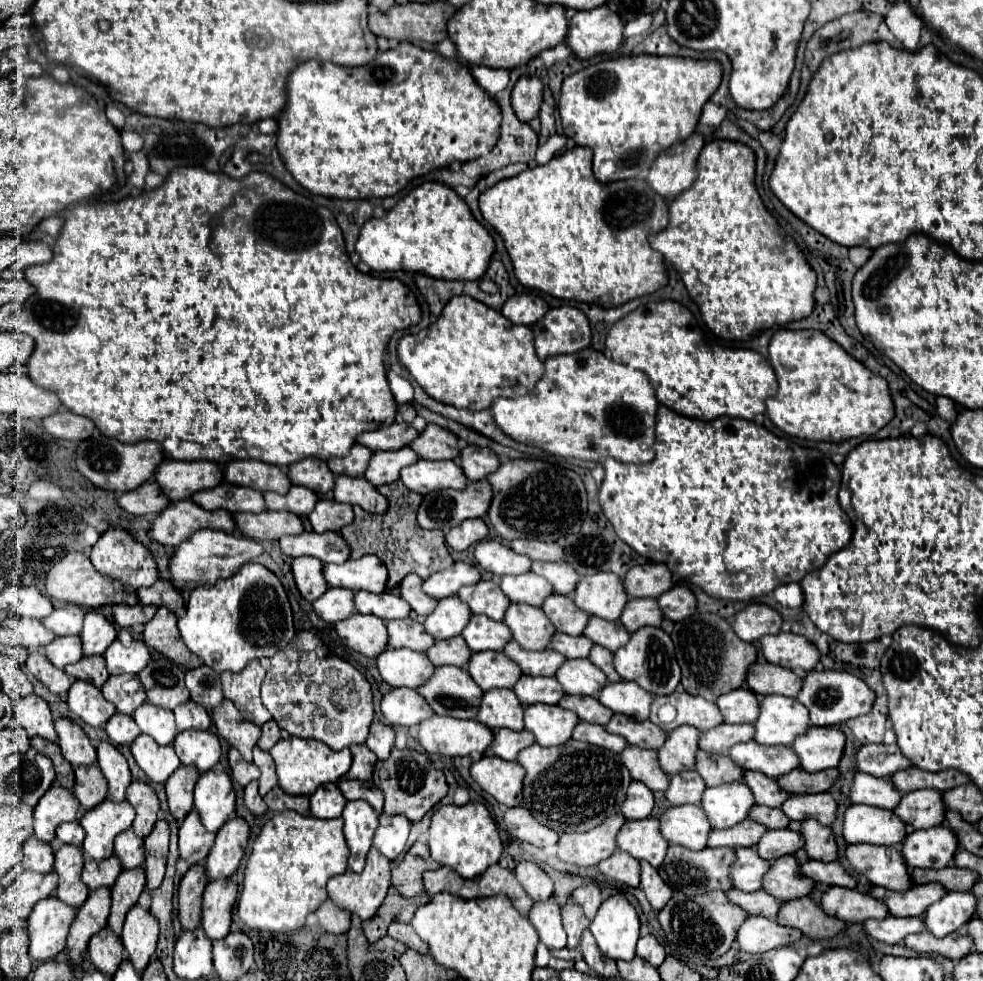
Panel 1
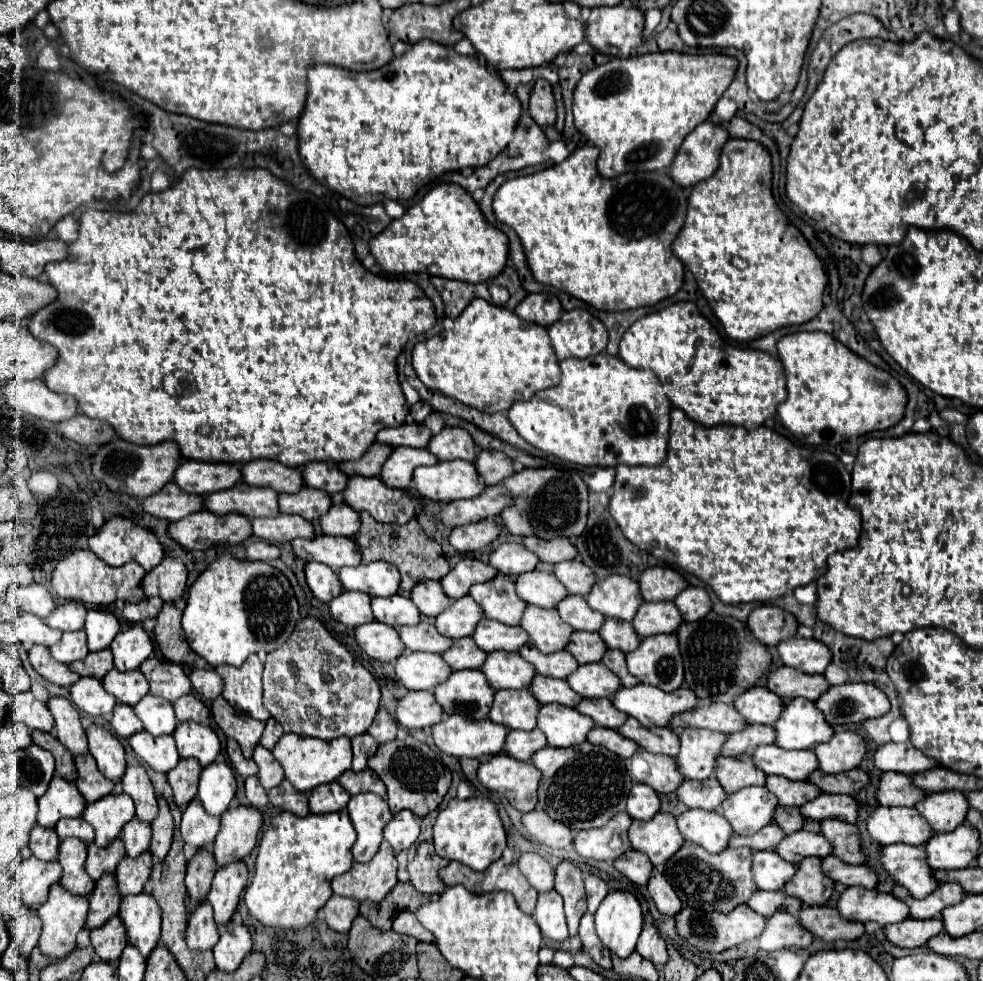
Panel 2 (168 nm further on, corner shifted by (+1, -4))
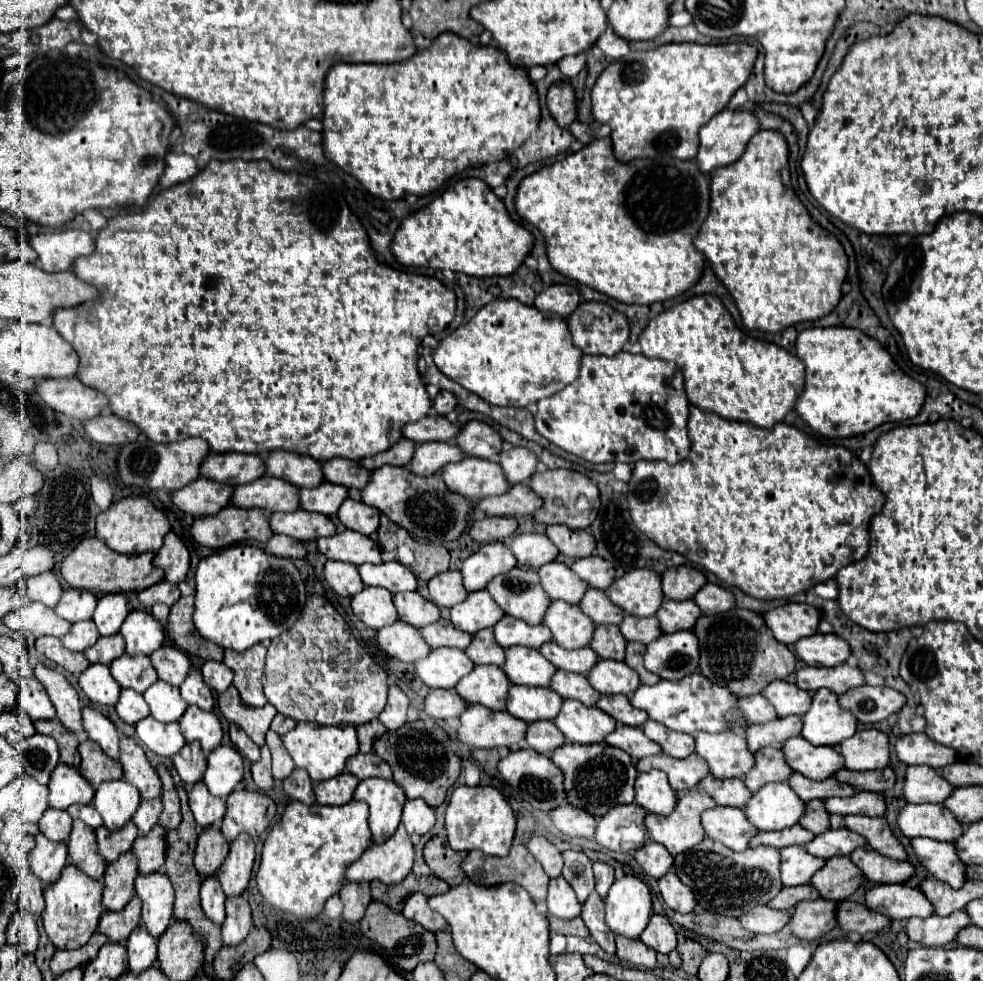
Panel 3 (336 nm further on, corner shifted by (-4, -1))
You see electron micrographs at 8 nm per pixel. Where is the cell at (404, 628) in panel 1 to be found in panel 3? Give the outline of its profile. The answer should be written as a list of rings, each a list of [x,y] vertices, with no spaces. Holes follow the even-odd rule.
[[[439,619],[437,623],[425,625],[419,631],[431,649],[437,649],[437,647],[465,649],[471,643],[471,635],[455,629],[449,619]]]

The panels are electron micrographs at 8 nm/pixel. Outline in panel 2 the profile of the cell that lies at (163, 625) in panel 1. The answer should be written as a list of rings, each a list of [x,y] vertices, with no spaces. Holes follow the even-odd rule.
[[[164,604],[162,612],[156,618],[154,638],[162,650],[162,654],[176,664],[188,664],[190,668],[210,668],[206,660],[202,660],[186,642],[186,636],[180,626],[182,610],[176,604]]]

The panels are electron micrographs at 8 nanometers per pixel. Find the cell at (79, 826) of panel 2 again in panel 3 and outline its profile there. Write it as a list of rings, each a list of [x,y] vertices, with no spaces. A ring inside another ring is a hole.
[[[71,805],[67,809],[67,813],[73,819],[81,819],[85,825],[89,825],[91,829],[99,829],[103,825],[103,819],[99,817],[99,813],[95,813],[95,809],[91,805]]]

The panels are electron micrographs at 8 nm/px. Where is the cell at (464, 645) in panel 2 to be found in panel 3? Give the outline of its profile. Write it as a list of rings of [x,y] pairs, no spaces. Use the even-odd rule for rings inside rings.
[[[481,629],[473,635],[471,645],[465,649],[465,655],[475,663],[475,665],[503,665],[505,661],[505,651],[497,645],[491,629]]]

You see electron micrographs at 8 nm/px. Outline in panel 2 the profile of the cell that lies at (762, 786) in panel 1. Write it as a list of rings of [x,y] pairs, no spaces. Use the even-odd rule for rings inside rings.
[[[768,776],[766,788],[778,796],[780,806],[802,806],[822,794],[822,790],[810,782],[794,782],[784,776]]]

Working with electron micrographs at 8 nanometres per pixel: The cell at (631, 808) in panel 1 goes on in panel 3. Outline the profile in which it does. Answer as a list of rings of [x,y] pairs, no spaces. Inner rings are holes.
[[[663,771],[639,773],[635,781],[635,803],[643,805],[647,813],[663,813],[669,815],[671,811],[655,811],[655,809],[675,809],[675,791],[667,783],[667,775]]]

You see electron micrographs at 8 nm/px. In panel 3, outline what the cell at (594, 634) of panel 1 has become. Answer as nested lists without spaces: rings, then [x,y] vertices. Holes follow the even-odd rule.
[[[625,615],[625,619],[619,625],[619,631],[627,641],[639,641],[643,645],[655,641],[655,637],[661,635],[661,629],[659,629],[659,623],[655,621],[655,617]]]

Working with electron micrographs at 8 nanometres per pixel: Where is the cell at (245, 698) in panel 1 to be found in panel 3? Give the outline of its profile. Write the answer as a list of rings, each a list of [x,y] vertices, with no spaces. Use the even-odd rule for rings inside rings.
[[[259,643],[243,653],[235,653],[231,649],[225,651],[223,663],[235,673],[233,685],[237,687],[241,699],[249,707],[265,707],[267,699],[261,689],[261,675],[265,667],[265,653],[267,649]]]

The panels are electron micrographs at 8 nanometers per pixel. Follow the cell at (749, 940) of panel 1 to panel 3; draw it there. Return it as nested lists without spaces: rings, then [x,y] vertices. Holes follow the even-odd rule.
[[[801,901],[795,905],[795,911],[787,923],[787,929],[797,937],[805,941],[819,939],[821,935],[829,933],[837,921],[835,921],[835,901]]]

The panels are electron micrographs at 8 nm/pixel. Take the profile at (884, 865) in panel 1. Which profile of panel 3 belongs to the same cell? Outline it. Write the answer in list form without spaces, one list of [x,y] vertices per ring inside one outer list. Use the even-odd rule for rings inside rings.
[[[911,839],[911,847],[919,863],[927,869],[927,873],[943,883],[949,883],[953,889],[959,889],[965,881],[965,865],[955,857],[955,847],[953,843],[943,843],[943,841],[931,841],[931,839]]]

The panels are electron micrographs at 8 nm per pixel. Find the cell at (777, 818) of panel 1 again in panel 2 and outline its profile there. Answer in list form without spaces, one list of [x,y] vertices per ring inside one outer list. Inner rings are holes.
[[[792,806],[792,808],[778,808],[776,812],[776,822],[784,832],[798,832],[802,830],[804,824],[804,816],[800,814],[800,808]]]

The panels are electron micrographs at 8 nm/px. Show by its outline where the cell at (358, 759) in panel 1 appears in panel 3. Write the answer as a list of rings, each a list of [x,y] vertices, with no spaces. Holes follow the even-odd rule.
[[[377,719],[377,721],[369,721],[367,725],[359,725],[357,727],[357,737],[359,737],[359,753],[371,753],[373,749],[373,741],[379,739],[385,733],[385,725]]]

